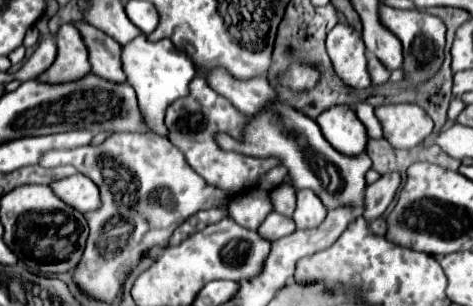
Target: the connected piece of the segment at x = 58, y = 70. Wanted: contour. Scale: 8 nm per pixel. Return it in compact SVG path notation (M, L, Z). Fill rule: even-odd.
M65 23L59 27L55 35L57 43L57 57L53 65L39 77L39 81L49 83L65 83L81 79L85 73L89 73L89 61L87 61L87 47L81 39L81 33Z

